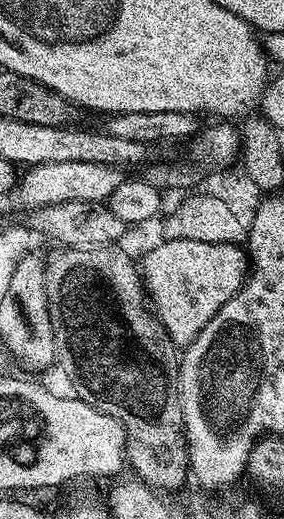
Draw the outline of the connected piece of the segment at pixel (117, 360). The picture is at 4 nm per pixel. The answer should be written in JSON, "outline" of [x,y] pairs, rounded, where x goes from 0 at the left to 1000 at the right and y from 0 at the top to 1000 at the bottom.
{"outline":[[[423,474],[352,476],[349,480],[306,480],[303,484],[246,484],[239,480],[204,482],[204,491],[169,493],[158,499],[158,563],[165,565],[165,595],[180,611],[180,634],[194,642],[194,672],[201,674],[197,697],[215,699],[236,728],[257,736],[268,767],[292,771],[306,780],[320,780],[349,796],[377,796],[377,803],[405,803],[419,819],[440,829],[440,875],[451,898],[468,900],[468,908],[493,929],[539,938],[570,950],[623,950],[655,936],[651,921],[669,921],[665,873],[658,867],[658,848],[651,842],[651,805],[637,794],[637,765],[630,759],[630,692],[609,674],[616,663],[581,640],[581,630],[553,617],[549,605],[511,607],[511,584],[518,592],[518,563],[504,543],[504,532],[486,509],[468,507],[468,499],[440,484],[423,484]]]}

